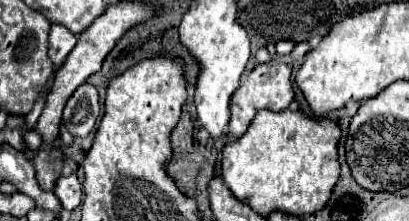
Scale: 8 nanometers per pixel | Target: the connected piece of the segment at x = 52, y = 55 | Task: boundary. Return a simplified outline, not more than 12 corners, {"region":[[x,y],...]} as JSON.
{"region":[[63,25],[49,33],[49,59],[55,69],[73,51],[77,37]]}

